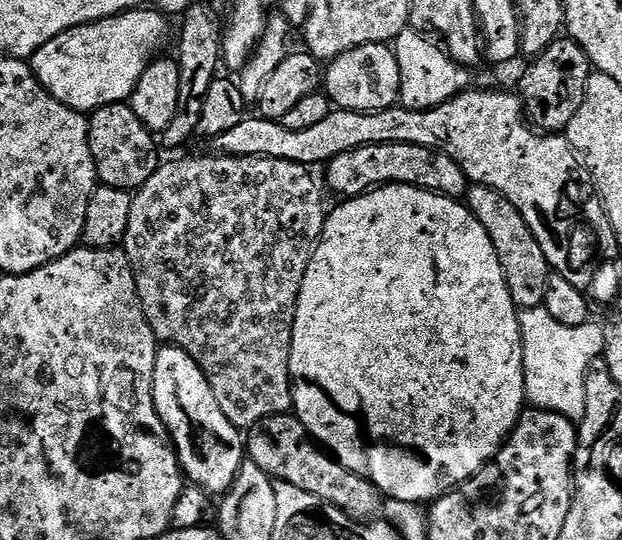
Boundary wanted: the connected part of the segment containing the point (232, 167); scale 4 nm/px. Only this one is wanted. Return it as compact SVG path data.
M246 157L213 158L217 159L193 159L190 163L162 162L158 166L157 172L133 195L131 221L127 221L123 250L133 266L137 296L155 337L162 344L186 351L203 369L211 385L211 393L215 393L215 401L219 401L219 409L223 409L223 417L227 417L227 421L231 421L231 425L238 429L248 429L262 423L267 417L293 411L293 378L289 376L293 322L307 265L325 227L327 206L321 200L321 191L313 180L314 172L302 163L280 163L276 159Z

